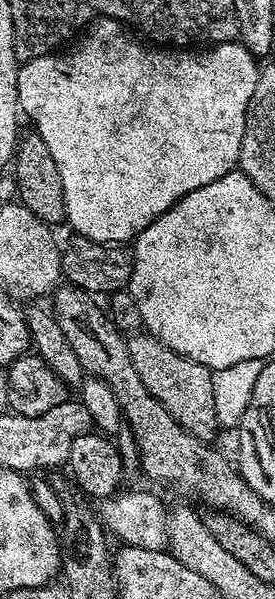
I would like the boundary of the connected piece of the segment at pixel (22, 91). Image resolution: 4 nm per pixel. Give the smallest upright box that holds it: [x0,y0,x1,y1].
[17,17,259,245]

